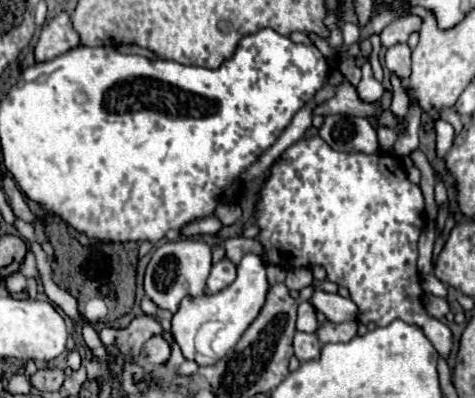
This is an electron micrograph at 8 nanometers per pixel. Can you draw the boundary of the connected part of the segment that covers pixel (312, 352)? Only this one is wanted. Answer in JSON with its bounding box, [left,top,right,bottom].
[293,332,321,360]

